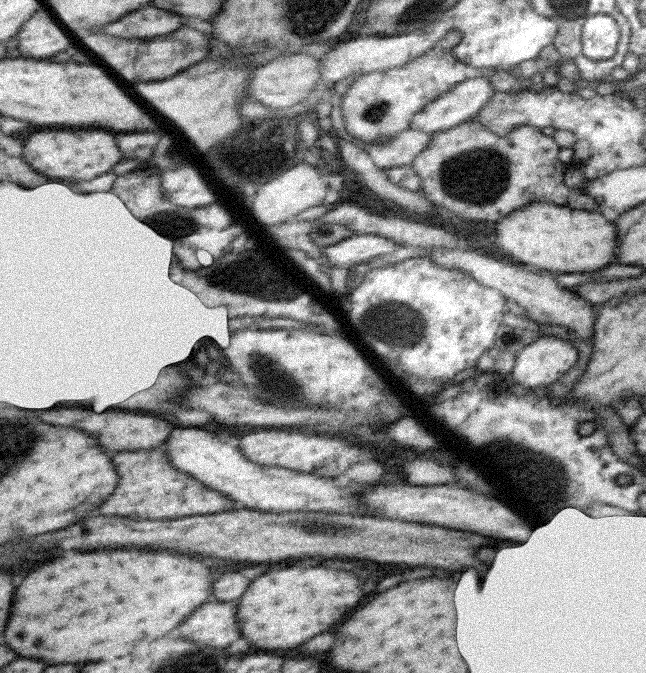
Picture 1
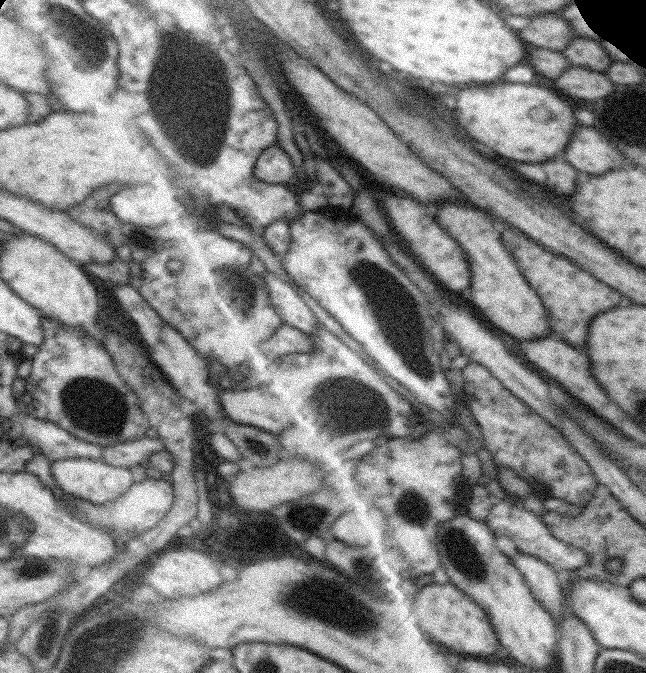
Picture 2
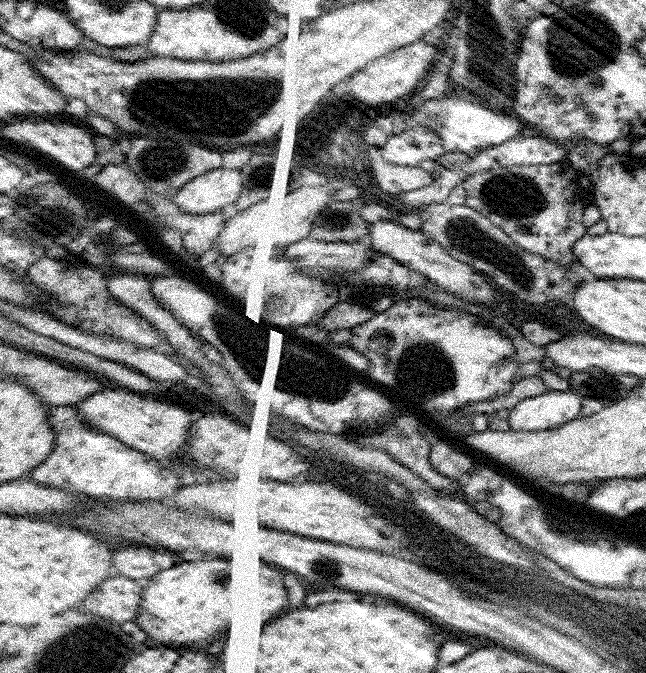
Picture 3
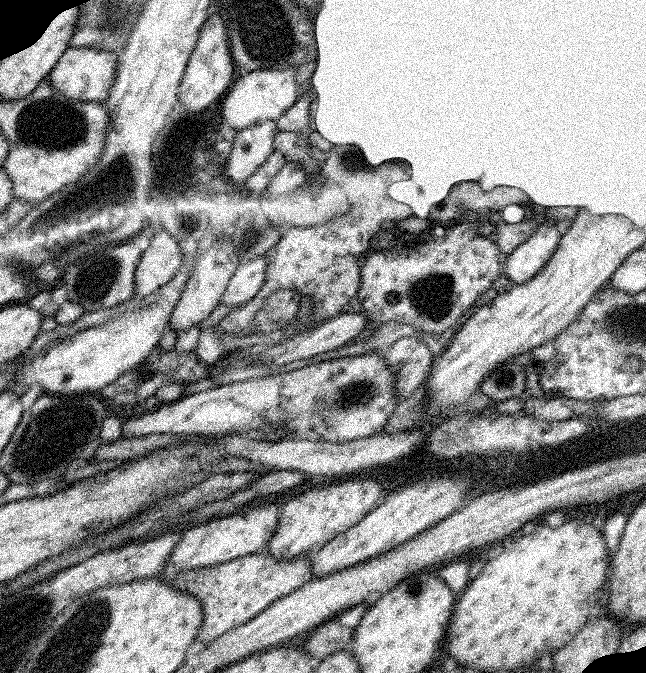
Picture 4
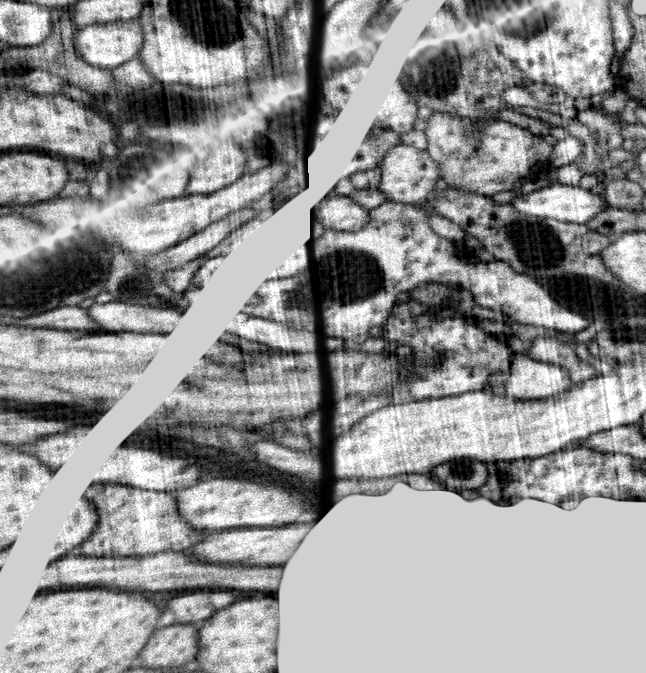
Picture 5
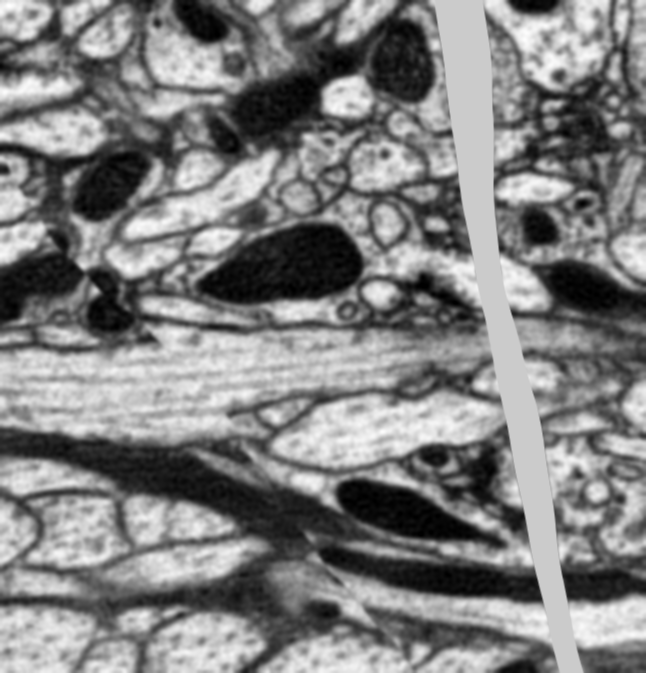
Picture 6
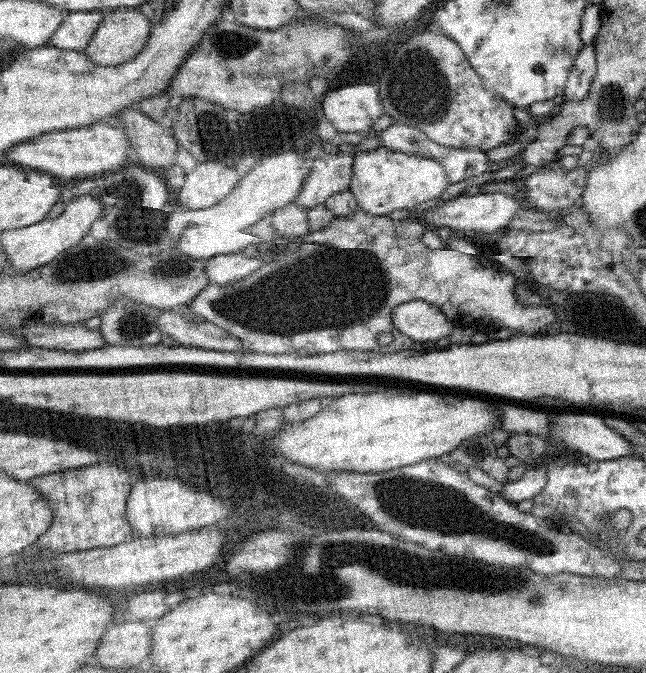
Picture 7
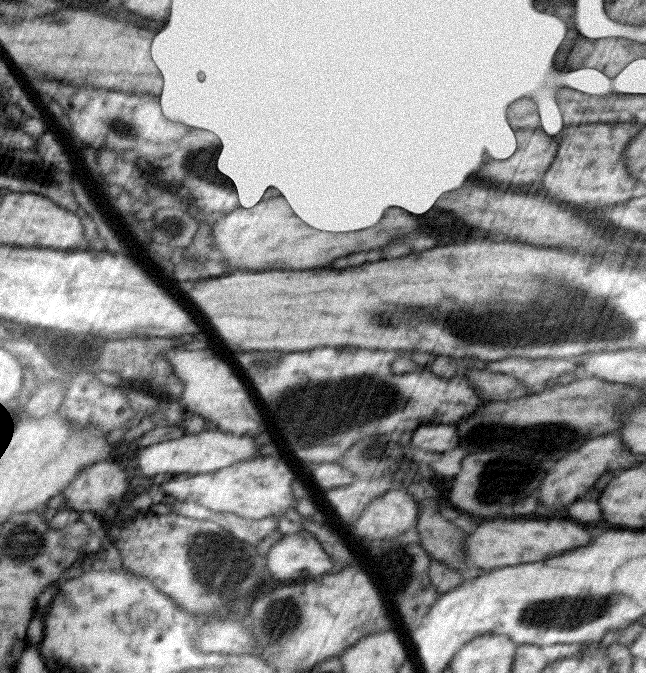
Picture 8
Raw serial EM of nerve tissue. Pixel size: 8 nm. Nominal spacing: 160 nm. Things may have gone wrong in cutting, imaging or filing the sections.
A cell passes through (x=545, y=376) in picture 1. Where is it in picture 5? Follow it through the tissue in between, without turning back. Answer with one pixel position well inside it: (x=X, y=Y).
(x=527, y=379)

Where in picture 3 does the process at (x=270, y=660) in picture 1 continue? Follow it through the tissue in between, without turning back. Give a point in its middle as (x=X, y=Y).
(x=154, y=666)

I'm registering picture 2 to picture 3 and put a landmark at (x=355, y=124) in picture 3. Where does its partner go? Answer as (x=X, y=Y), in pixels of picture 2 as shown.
(x=211, y=536)

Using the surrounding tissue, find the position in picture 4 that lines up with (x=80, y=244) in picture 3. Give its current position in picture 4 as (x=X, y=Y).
(x=93, y=437)

